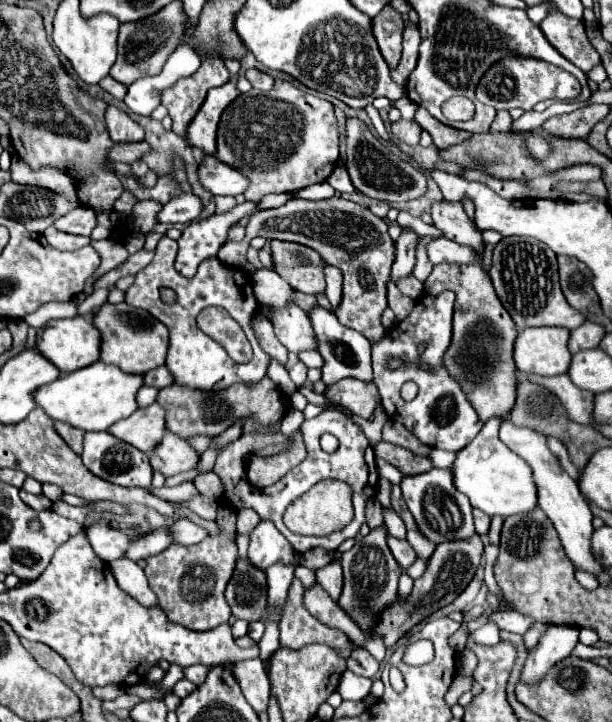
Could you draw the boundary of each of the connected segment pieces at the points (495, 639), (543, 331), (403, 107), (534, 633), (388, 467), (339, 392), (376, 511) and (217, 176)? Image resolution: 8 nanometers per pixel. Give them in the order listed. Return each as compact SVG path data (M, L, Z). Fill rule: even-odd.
M493 622L487 623L479 629L470 632L471 638L477 643L493 646L500 641L499 628Z
M525 328L515 340L515 364L523 374L565 374L571 364L567 342L567 328Z
M407 96L399 98L399 100L395 102L395 106L401 110L401 116L403 116L405 120L413 120L413 112L417 110L417 106L415 106Z
M533 624L533 628L525 634L525 640L523 640L523 644L525 644L525 650L531 650L535 644L537 644L537 640L541 638L541 632L545 632L545 624Z
M377 457L375 459L375 462L379 477L386 478L390 483L399 485L403 476L395 466Z
M345 378L345 380L329 386L325 396L329 400L333 400L335 404L349 408L353 414L357 414L361 418L369 418L373 414L373 410L381 404L375 384L359 382L353 378Z
M373 498L373 500L369 500L369 504L367 504L367 524L369 524L369 528L373 530L375 526L381 526L381 522L383 522L381 504L379 504L377 498Z
M209 156L199 166L201 184L215 196L237 196L243 194L249 186L249 180L233 166Z

